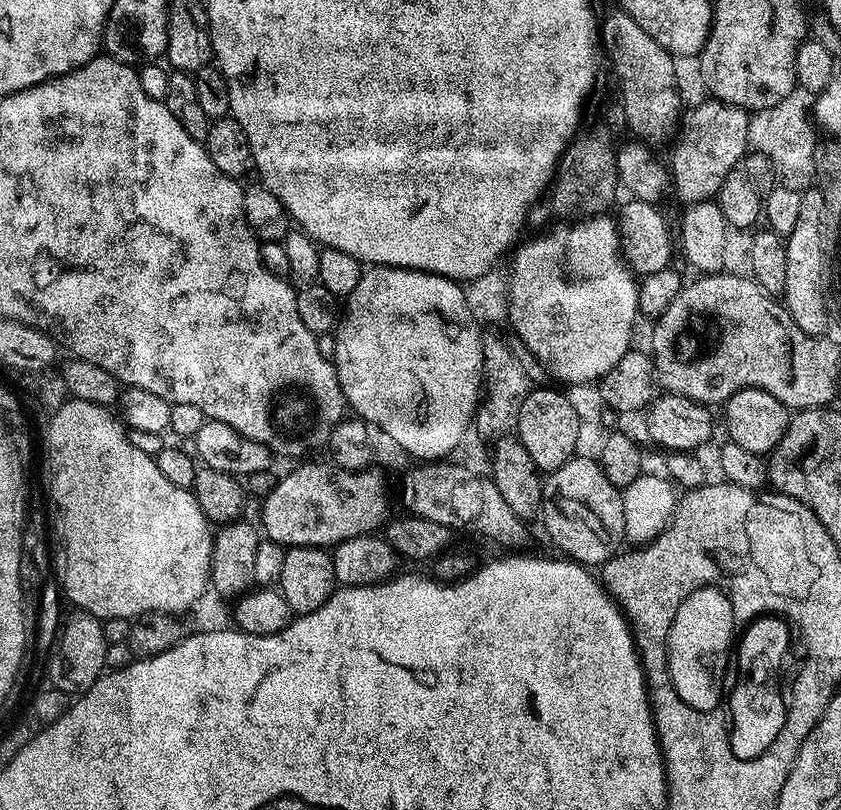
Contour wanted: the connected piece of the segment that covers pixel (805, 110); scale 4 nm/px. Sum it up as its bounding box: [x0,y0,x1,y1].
[749,87,817,180]

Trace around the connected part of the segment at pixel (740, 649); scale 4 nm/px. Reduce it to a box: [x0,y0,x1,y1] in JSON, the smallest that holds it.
[730,615,790,761]

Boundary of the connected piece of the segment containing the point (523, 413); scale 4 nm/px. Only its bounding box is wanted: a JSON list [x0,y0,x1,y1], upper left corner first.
[514,387,580,474]

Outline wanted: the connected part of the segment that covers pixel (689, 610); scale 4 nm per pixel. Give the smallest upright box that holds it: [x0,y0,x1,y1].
[667,589,732,712]

